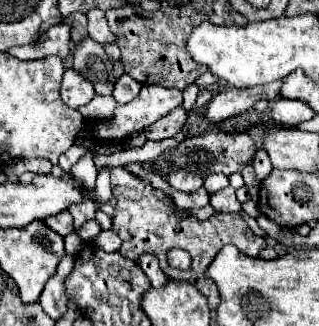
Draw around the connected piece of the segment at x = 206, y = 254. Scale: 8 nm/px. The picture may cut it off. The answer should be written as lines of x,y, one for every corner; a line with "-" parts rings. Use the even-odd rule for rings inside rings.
109,167
111,169
111,189
115,197
115,215
113,215
113,231
121,237
121,255
137,261
143,253
151,253
159,259
161,269
165,271
167,279
171,281
187,281
195,285
209,301
209,309
215,309
219,305
219,293
217,287
205,279
205,271
209,263
215,259
219,249
227,243
237,245
239,251
243,251
249,257
257,257
261,249
267,247
263,237
257,237
247,223
241,219
239,213
213,213
209,219
199,221
195,215
179,217
177,205
173,197
163,193
161,189
155,189
147,179
141,179
133,173
129,173
125,167
-
173,247
181,247
191,253
193,265
187,271
173,269
167,265
167,251

